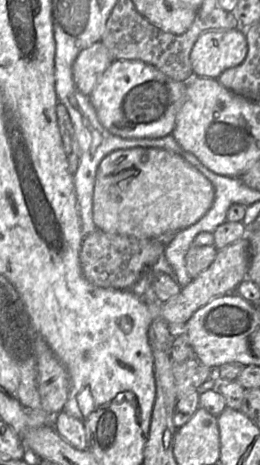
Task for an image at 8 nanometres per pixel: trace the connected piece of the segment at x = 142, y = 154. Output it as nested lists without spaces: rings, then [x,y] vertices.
[[[159,148],[121,149],[105,156],[97,168],[92,218],[96,230],[105,233],[153,238],[195,224],[209,211],[213,202],[212,183],[181,156]]]

